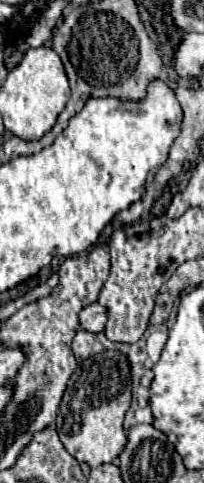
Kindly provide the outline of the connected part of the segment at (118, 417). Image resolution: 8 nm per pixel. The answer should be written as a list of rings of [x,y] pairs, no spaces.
[[[103,351],[85,359],[71,375],[57,411],[57,433],[63,447],[89,467],[111,463],[125,445],[123,417],[131,403],[131,377],[127,357],[119,351]]]

